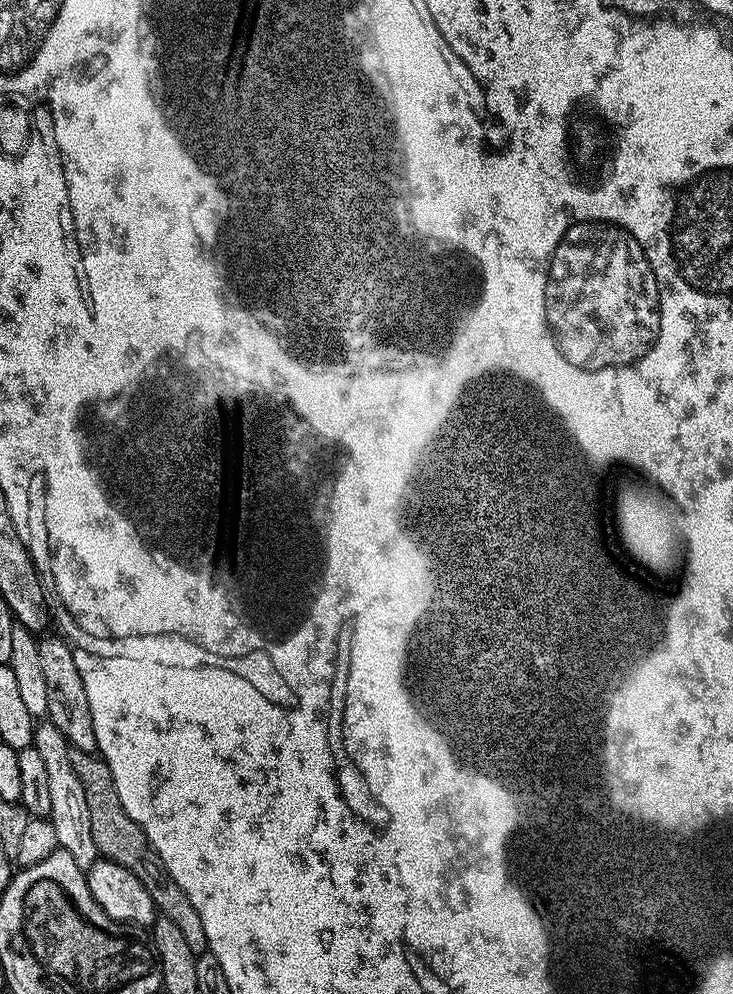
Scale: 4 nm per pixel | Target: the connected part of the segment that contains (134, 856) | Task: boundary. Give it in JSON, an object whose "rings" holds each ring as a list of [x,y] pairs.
{"rings":[[[72,750],[69,754],[70,763],[74,768],[78,779],[82,782],[84,793],[86,793],[87,808],[90,810],[91,833],[94,838],[94,846],[99,855],[106,860],[118,862],[118,866],[126,866],[142,886],[150,894],[150,898],[156,903],[156,911],[159,915],[168,916],[174,926],[178,926],[179,932],[186,938],[190,950],[194,953],[201,953],[208,947],[206,930],[202,930],[202,918],[198,918],[198,910],[194,910],[190,898],[170,878],[166,866],[158,858],[153,850],[152,844],[146,838],[142,826],[122,810],[122,802],[118,799],[118,790],[114,790],[114,774],[110,774],[110,766],[105,762],[103,756],[96,752],[77,752]]]}

